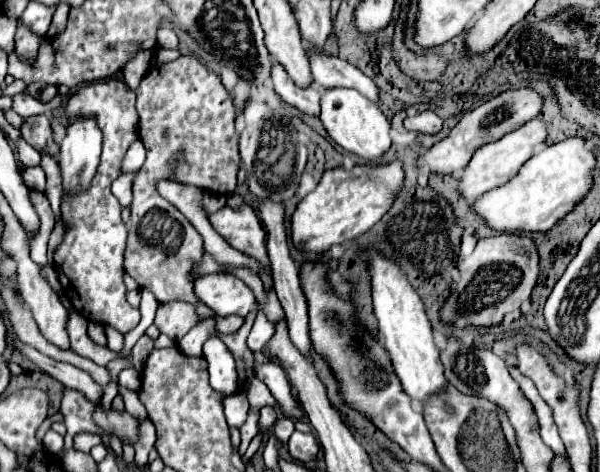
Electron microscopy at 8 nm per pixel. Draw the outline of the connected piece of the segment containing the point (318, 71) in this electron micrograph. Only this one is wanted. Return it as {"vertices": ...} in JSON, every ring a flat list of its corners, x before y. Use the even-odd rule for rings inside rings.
{"vertices":[[309,49,309,51,311,51,309,63,311,63,317,85,321,85,323,89,351,87,351,89,357,89,359,93,363,93,365,97,369,97,371,101,377,101,375,83,365,73,355,69,355,65,345,63,343,59,333,57,325,51,323,53,315,53,313,49]]}

